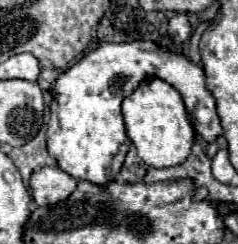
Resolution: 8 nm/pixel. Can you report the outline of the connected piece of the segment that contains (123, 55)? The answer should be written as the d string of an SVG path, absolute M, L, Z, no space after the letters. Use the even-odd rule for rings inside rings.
M144 40L124 44L104 42L58 76L48 122L48 154L76 180L88 180L98 186L112 182L130 148L120 104L142 80L154 76L172 84L182 94L192 126L204 142L214 142L222 134L214 96L206 90L204 70L192 64L190 58Z

